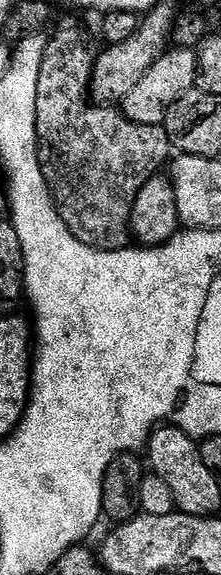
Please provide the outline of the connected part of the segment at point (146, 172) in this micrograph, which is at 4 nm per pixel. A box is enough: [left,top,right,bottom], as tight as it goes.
[36,19,174,252]

